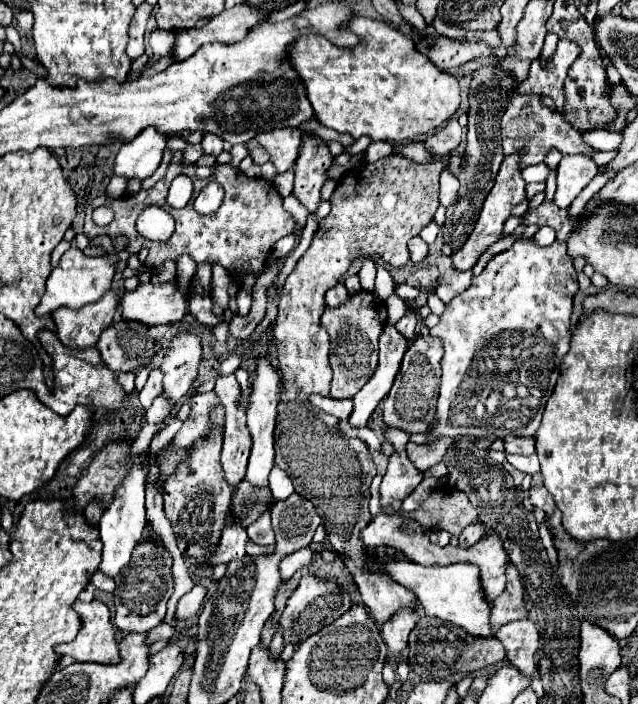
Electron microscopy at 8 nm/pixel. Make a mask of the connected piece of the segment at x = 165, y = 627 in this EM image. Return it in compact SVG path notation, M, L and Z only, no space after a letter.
M159 624L157 628L149 630L149 642L157 642L157 640L171 640L175 636L175 626L171 624Z

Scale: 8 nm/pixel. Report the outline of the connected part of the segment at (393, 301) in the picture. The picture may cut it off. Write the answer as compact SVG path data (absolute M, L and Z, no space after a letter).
M395 292L385 300L385 304L387 304L387 312L389 312L387 324L395 324L395 322L397 322L401 316L405 316L405 312L407 312L405 300L401 300Z

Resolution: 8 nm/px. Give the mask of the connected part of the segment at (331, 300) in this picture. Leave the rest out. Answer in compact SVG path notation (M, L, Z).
M339 282L339 284L335 284L333 288L329 288L327 290L327 294L325 294L325 302L327 302L327 306L339 306L341 302L345 302L349 298L349 292L347 292L347 288Z

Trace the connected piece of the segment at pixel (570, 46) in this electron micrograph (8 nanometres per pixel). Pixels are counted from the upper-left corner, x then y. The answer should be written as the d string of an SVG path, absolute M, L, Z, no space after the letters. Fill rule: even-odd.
M561 38L549 64L543 64L541 58L531 62L529 78L519 88L519 94L523 94L523 92L545 94L555 100L557 112L565 114L563 82L567 78L569 66L579 58L579 52L581 52L581 48L577 44L573 44L573 40Z

